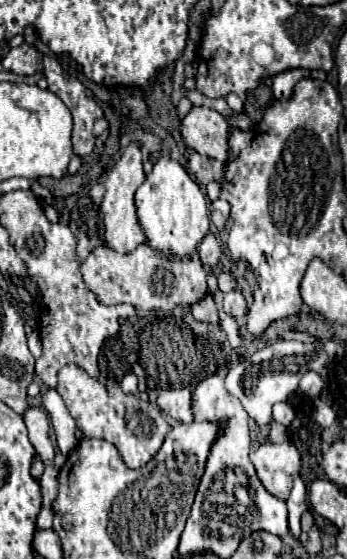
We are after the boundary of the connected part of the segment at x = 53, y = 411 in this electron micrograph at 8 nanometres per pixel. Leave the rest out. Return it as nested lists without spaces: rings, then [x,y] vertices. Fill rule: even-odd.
[[[56,390],[44,392],[42,400],[44,400],[44,406],[50,414],[50,420],[52,420],[54,432],[56,432],[56,440],[58,440],[58,448],[64,456],[68,456],[76,446],[76,438],[74,438],[76,422],[68,414],[68,410],[66,410],[66,406],[64,406],[64,402]]]

